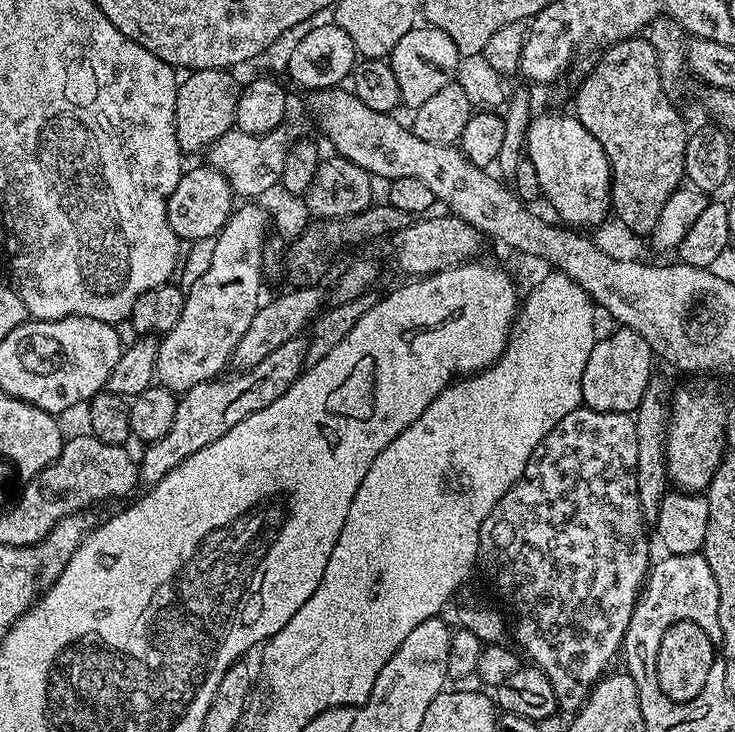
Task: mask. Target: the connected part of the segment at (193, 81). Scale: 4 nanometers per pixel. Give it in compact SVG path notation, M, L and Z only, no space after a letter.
M197 68L176 89L176 137L181 153L203 153L222 134L233 131L241 85L223 68Z

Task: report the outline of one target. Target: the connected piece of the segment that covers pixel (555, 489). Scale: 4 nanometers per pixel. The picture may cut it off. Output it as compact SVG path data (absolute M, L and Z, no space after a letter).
M578 407L566 418L562 418L542 438L542 442L534 450L530 462L526 466L524 475L512 485L511 490L490 510L490 514L482 522L480 531L479 567L484 567L486 575L492 579L496 592L500 595L499 603L512 616L510 628L516 631L516 640L520 643L519 651L525 657L529 656L535 667L541 668L550 678L550 686L554 686L554 698L557 709L564 714L575 714L580 711L582 705L588 701L588 695L592 688L601 680L601 677L609 671L608 663L617 659L624 643L624 635L630 626L632 611L636 605L636 599L640 597L645 579L650 571L650 559L648 560L648 536L644 515L638 502L638 434L636 433L635 419L627 412L599 412L593 408Z

